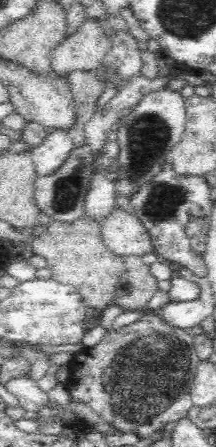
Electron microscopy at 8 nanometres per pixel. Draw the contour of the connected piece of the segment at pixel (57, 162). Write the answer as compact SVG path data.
M50 132L42 146L30 151L35 175L47 177L56 174L71 157L73 150L73 142L68 133Z

